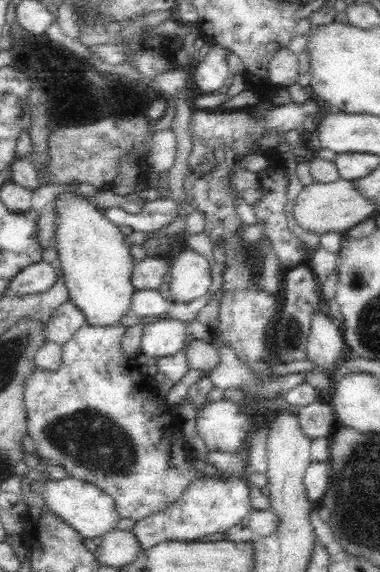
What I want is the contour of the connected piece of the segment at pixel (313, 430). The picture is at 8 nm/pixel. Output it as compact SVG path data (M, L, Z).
M320 399L297 408L296 416L302 433L311 440L328 437L337 422L331 404Z

